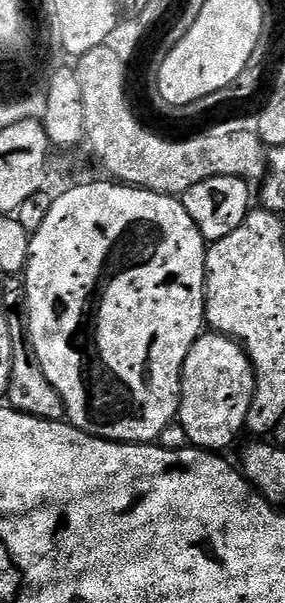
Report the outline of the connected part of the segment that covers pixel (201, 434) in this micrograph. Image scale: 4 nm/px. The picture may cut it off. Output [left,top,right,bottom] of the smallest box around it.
[178,331,256,451]

